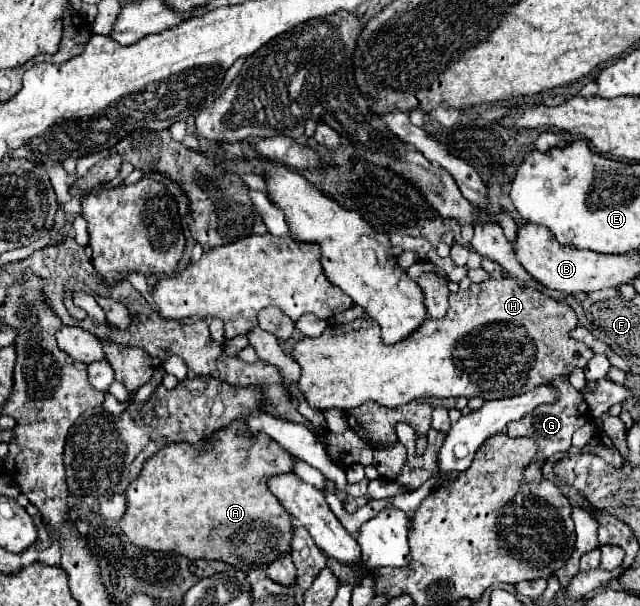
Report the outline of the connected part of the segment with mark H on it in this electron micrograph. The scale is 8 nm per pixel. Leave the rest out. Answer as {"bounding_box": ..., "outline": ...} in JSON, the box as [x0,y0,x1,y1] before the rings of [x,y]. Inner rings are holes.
{"bounding_box":[290,277,594,411],"outline":[[[502,277],[472,285],[468,291],[450,293],[448,313],[442,319],[426,319],[418,331],[394,345],[384,345],[380,325],[368,317],[362,317],[352,323],[328,325],[326,331],[316,339],[300,339],[290,351],[290,357],[302,367],[298,389],[302,389],[308,405],[318,411],[346,411],[360,407],[366,401],[376,401],[384,407],[400,407],[414,399],[426,397],[444,399],[478,395],[488,401],[522,395],[544,383],[550,383],[558,375],[570,375],[576,367],[584,369],[594,353],[584,343],[570,337],[570,331],[576,327],[578,319],[568,303],[556,301],[532,285],[520,285],[510,277]]]}

